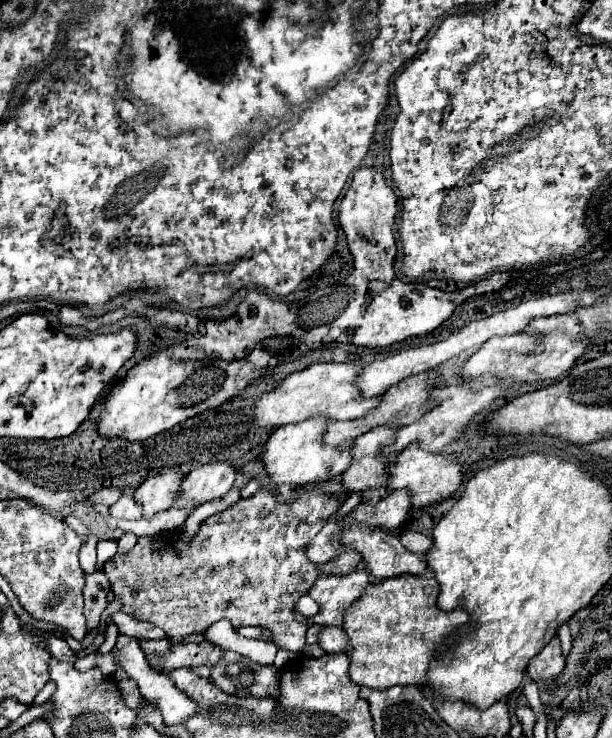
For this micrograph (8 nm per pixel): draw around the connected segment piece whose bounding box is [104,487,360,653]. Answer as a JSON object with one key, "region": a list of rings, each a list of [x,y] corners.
{"region":[[[262,487],[252,497],[240,499],[226,511],[208,517],[188,541],[178,539],[176,535],[170,535],[172,539],[168,539],[168,535],[138,537],[134,549],[128,553],[116,553],[104,565],[104,571],[112,583],[114,595],[122,601],[122,611],[138,619],[148,619],[164,629],[172,645],[182,643],[182,639],[194,633],[204,633],[220,619],[228,619],[234,631],[248,625],[266,627],[272,631],[278,647],[300,653],[302,643],[306,641],[310,619],[296,611],[298,597],[308,593],[318,577],[350,575],[360,563],[360,555],[352,547],[340,547],[336,559],[324,565],[312,563],[306,555],[304,545],[320,533],[320,529],[340,509],[340,505],[340,497],[324,493],[320,487],[300,487],[290,503],[282,501],[276,491]]]}

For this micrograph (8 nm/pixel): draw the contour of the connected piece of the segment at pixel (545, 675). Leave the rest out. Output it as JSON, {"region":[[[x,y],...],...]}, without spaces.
{"region":[[[554,635],[540,651],[536,657],[530,659],[526,673],[532,681],[548,681],[552,677],[556,677],[564,667],[564,657],[560,651],[560,641]]]}

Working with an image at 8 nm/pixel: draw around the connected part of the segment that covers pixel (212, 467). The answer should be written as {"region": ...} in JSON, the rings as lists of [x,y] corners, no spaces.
{"region":[[[210,461],[192,467],[184,477],[182,495],[174,507],[184,507],[190,501],[196,505],[222,497],[236,481],[236,469],[228,461]]]}

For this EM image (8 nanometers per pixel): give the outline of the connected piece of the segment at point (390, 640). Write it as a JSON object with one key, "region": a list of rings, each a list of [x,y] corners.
{"region":[[[400,575],[394,579],[384,579],[376,585],[370,585],[358,601],[352,603],[348,613],[344,615],[342,629],[350,637],[350,679],[356,685],[366,685],[372,689],[388,689],[394,685],[426,685],[428,669],[434,661],[438,649],[444,641],[456,635],[464,625],[470,625],[470,613],[466,609],[442,611],[436,605],[438,597],[438,581],[434,577],[416,577],[416,575]]]}

